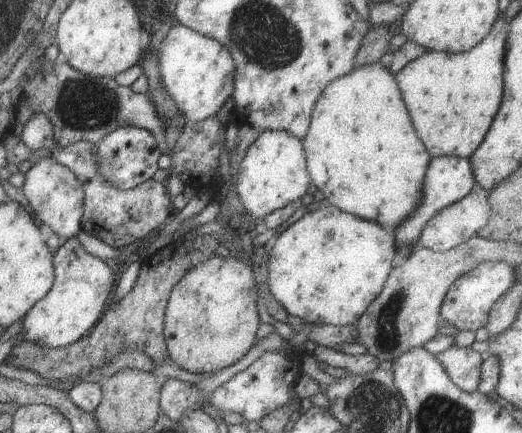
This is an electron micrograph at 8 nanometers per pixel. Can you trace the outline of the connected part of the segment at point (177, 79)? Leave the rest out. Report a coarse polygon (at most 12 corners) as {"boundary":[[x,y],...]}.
{"boundary":[[182,24],[157,51],[162,87],[186,122],[216,115],[234,61]]}

